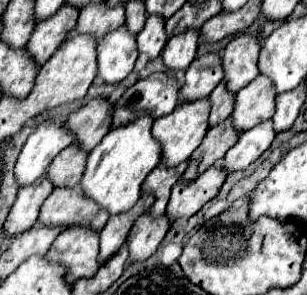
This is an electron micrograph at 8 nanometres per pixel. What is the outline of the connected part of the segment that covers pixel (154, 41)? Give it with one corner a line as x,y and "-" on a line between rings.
149,16
145,28
137,34
137,46
141,54
147,54
151,60
161,54
167,44
165,36
165,18
163,16

